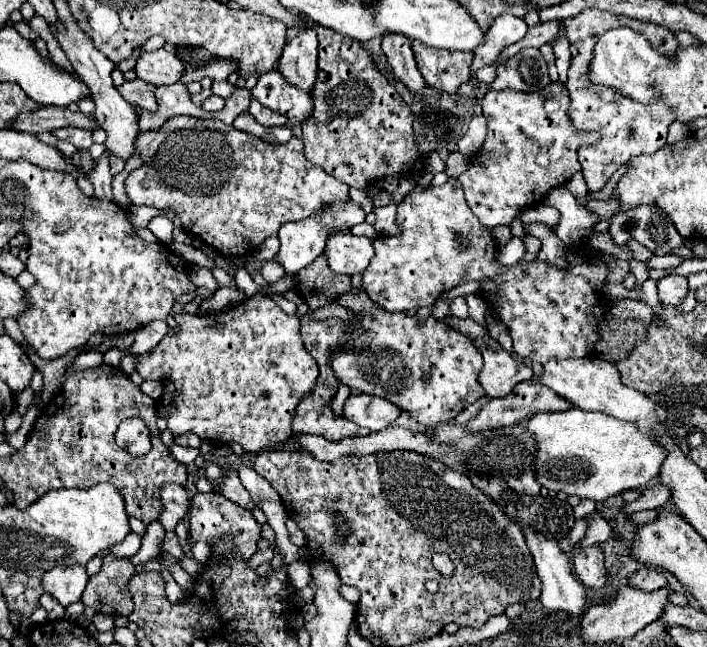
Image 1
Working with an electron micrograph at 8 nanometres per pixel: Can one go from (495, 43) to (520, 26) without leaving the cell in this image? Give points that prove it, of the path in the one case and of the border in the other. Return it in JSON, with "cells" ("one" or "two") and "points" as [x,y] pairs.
{"cells":"one","points":[[508,32]]}

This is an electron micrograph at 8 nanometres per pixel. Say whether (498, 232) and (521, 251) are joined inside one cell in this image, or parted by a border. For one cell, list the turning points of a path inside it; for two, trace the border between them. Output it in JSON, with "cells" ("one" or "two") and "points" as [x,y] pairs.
{"cells":"two","points":[[500,248],[503,248],[507,244],[507,241],[509,241],[509,239],[511,239],[511,237],[513,236]]}

